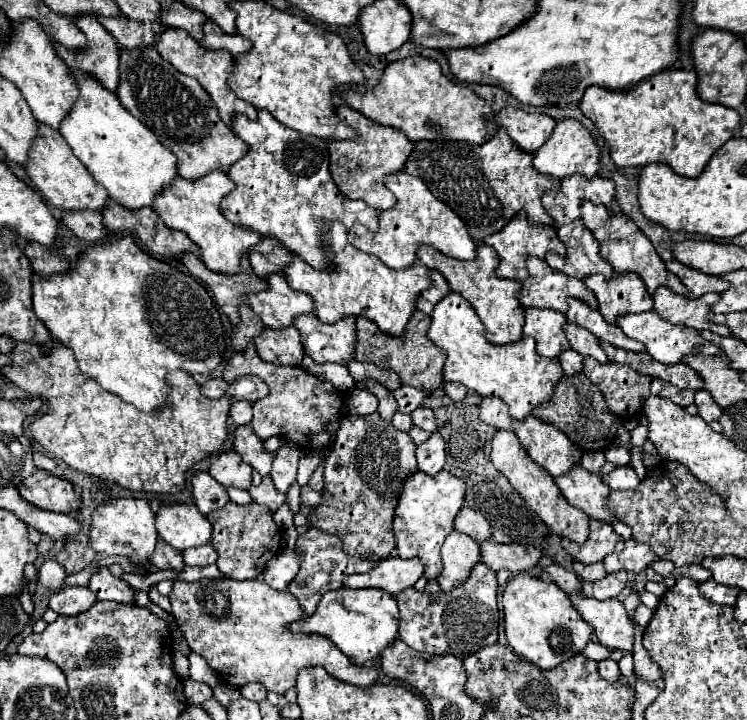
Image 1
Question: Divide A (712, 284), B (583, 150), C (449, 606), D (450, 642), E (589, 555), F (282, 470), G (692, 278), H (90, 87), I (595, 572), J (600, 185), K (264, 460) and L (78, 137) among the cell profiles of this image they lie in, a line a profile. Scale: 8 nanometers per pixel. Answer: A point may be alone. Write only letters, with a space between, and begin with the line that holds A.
A G
B
C D
E
F
H L
I
J
K

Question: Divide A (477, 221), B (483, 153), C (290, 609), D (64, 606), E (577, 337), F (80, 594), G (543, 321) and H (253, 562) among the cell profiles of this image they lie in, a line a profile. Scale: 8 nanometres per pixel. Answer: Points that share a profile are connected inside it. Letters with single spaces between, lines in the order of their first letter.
A B
C
D F
E
G
H

